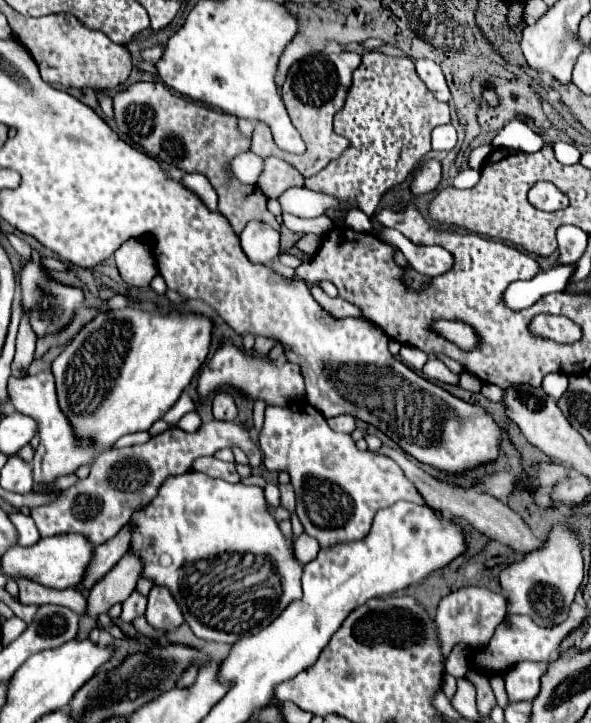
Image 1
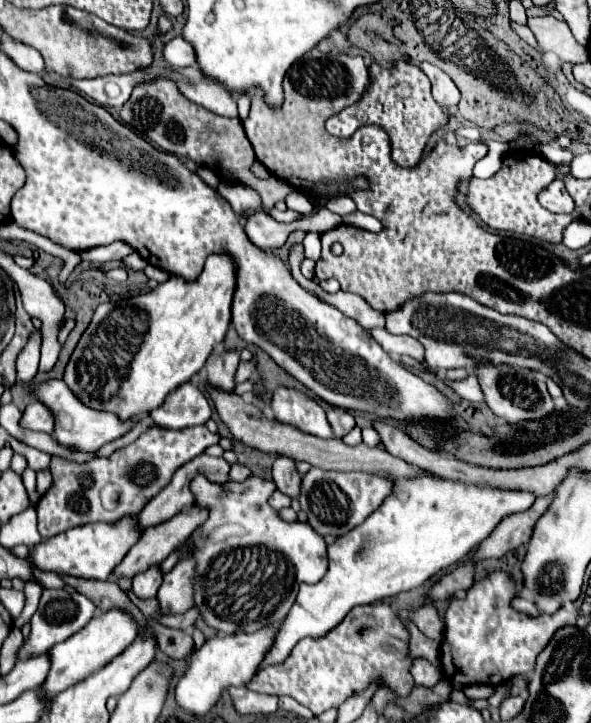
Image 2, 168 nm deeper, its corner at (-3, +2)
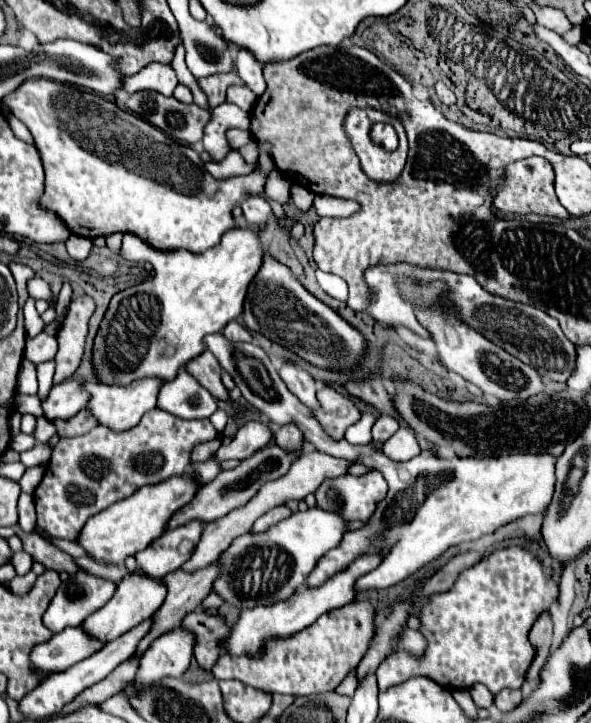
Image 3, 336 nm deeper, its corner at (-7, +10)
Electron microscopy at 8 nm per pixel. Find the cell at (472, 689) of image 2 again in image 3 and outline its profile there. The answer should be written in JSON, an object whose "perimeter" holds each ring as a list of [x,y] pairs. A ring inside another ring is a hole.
{"perimeter":[[[547,610],[537,618],[537,622],[531,628],[529,641],[535,646],[535,658],[533,658],[533,662],[531,662],[529,670],[527,670],[525,680],[537,678],[541,666],[547,660],[551,644],[553,644],[553,622],[551,622],[551,614]]]}

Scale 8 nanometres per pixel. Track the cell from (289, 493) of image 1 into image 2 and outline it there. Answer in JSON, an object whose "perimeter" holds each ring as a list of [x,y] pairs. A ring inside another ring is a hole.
{"perimeter":[[[277,456],[273,462],[273,482],[277,484],[277,490],[281,490],[291,498],[299,496],[299,486],[301,486],[301,474],[297,472],[295,464],[297,462],[293,458],[285,456]]]}

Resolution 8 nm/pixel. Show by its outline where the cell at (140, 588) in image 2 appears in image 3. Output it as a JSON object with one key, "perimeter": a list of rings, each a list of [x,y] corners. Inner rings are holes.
{"perimeter":[[[193,520],[175,530],[167,530],[161,538],[153,540],[145,550],[135,554],[139,570],[151,578],[163,578],[165,574],[181,568],[187,556],[191,556],[191,550],[199,540],[199,534],[199,520]]]}

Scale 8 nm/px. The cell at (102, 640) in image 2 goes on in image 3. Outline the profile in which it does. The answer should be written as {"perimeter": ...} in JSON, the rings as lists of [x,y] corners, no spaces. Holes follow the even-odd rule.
{"perimeter":[[[135,572],[131,576],[125,576],[119,584],[117,584],[117,590],[113,594],[113,598],[103,606],[99,608],[95,614],[91,614],[83,624],[83,632],[99,642],[111,642],[115,638],[119,638],[119,634],[125,634],[127,630],[139,626],[143,620],[147,620],[165,600],[165,586],[161,584],[161,580],[157,578],[151,578],[143,572]]]}

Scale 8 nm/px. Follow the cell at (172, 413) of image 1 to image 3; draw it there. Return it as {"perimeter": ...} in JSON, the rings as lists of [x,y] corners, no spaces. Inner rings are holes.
{"perimeter":[[[181,370],[175,380],[161,386],[157,408],[183,420],[209,418],[217,410],[217,400],[189,372]]]}

